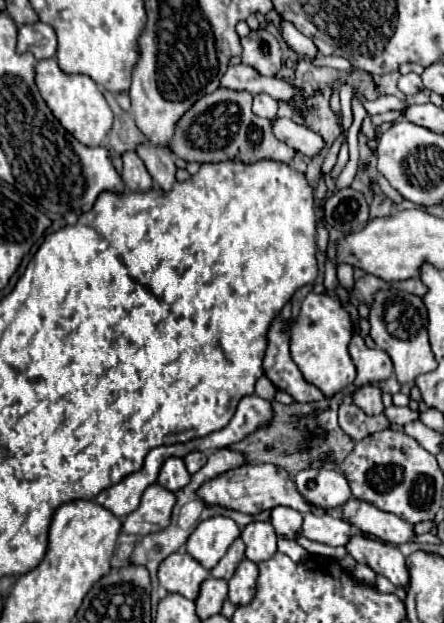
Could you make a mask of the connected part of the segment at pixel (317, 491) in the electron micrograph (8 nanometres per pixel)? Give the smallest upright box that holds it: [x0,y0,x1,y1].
[294,468,352,510]

